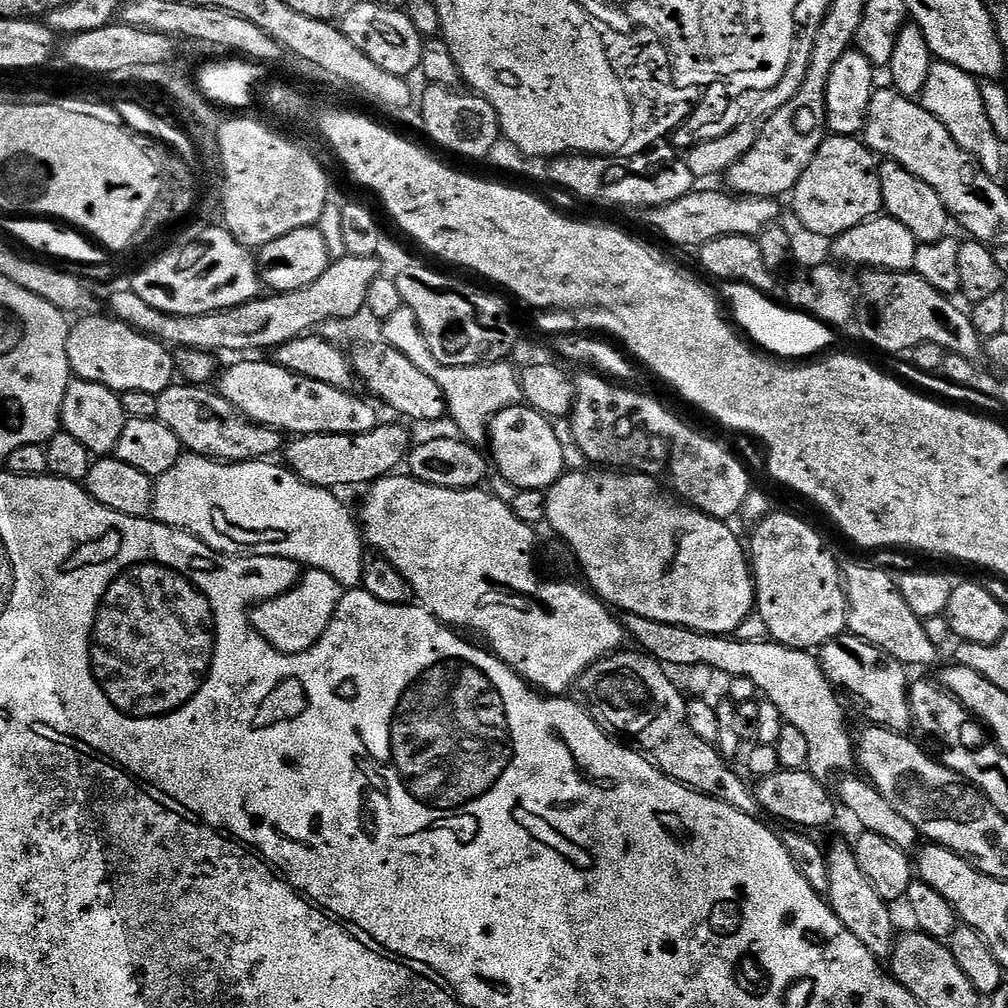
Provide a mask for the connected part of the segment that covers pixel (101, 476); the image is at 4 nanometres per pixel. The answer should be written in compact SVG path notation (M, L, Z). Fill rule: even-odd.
M61 430L52 435L46 445L46 462L49 473L60 480L84 482L88 476L88 493L102 506L118 510L118 514L147 517L151 513L153 477L142 474L142 470L134 470L134 466L126 466L126 462L115 458L97 459L92 468L92 453L86 450L86 446L82 446L82 442L78 442L78 438L74 438L74 434Z

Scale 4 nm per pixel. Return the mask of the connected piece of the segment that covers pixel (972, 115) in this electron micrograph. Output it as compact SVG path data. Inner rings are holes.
M943 62L933 63L926 78L924 91L918 97L919 103L923 104L924 109L954 138L954 142L966 154L970 154L986 170L989 176L999 177L1000 173L1000 149L1002 149L1001 140L995 136L991 129L990 122L987 121L986 107L983 106L983 100L980 97L980 84L977 77L968 76L962 70L958 70L953 64Z

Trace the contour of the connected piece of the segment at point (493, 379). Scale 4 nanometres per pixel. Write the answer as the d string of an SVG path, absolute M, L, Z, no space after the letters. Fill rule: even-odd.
M399 308L390 318L382 322L384 328L383 343L394 346L398 354L406 354L418 370L430 374L434 382L444 395L444 406L447 415L452 416L456 428L461 437L468 443L477 446L483 445L489 439L492 420L503 408L509 408L521 403L522 393L520 390L520 372L511 368L511 363L501 362L498 364L479 364L473 368L462 366L442 366L434 354L430 354L430 346L426 346L426 338L418 326L418 318L414 318L414 310Z

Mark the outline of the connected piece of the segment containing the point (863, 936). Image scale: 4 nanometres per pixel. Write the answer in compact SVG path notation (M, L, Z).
M836 843L827 851L828 873L830 874L830 886L826 893L826 899L834 910L835 916L840 919L842 926L866 946L878 958L891 957L893 947L898 939L896 924L892 921L891 908L888 902L879 897L878 892L874 890L866 879L866 874L858 867L855 851L848 845Z

